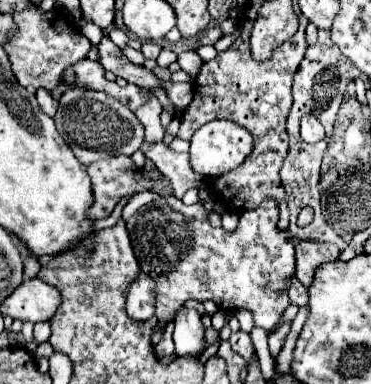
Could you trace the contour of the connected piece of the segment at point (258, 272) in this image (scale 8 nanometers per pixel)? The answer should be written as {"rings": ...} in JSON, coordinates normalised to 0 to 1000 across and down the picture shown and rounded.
{"rings":[[[434,510],[418,526],[375,542],[358,563],[358,594],[385,594],[391,609],[412,615],[353,615],[353,641],[364,672],[375,677],[380,708],[407,719],[420,734],[420,813],[429,828],[429,859],[412,870],[412,896],[429,891],[434,854],[466,833],[466,818],[504,781],[574,781],[596,807],[671,807],[687,828],[687,844],[720,865],[747,844],[768,802],[779,797],[774,729],[790,719],[795,698],[795,630],[774,599],[747,594],[752,542],[741,521],[714,521],[698,542],[644,557],[644,583],[628,604],[601,594],[574,594],[558,568],[558,547],[542,531],[493,531],[472,510]]]}

